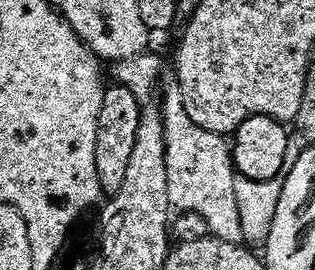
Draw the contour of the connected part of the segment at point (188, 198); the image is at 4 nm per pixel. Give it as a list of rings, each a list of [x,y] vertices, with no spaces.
[[[170,81],[166,87],[166,96],[160,102],[160,110],[164,117],[164,141],[166,142],[166,161],[168,163],[168,197],[171,208],[175,212],[187,211],[190,215],[199,215],[206,222],[206,227],[215,239],[223,239],[229,243],[242,243],[240,229],[240,209],[236,209],[236,172],[232,147],[223,136],[208,133],[208,129],[200,129],[192,117],[188,117],[188,109],[184,109],[184,97],[177,82]]]

